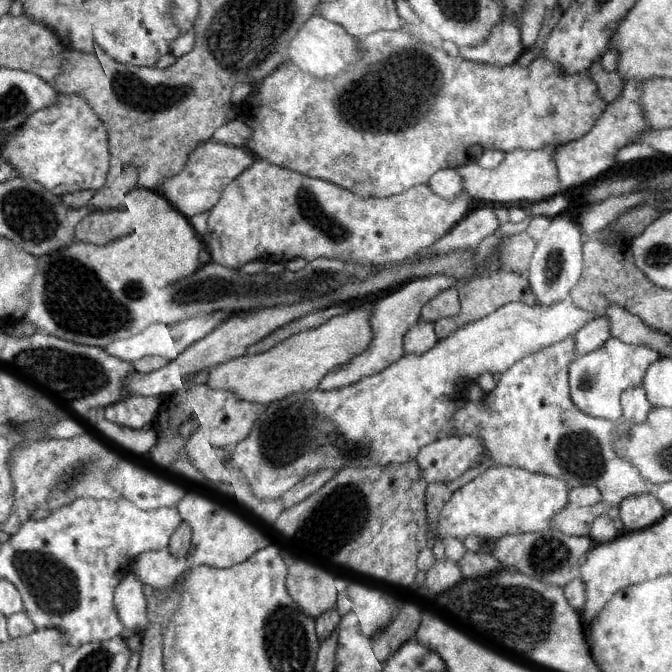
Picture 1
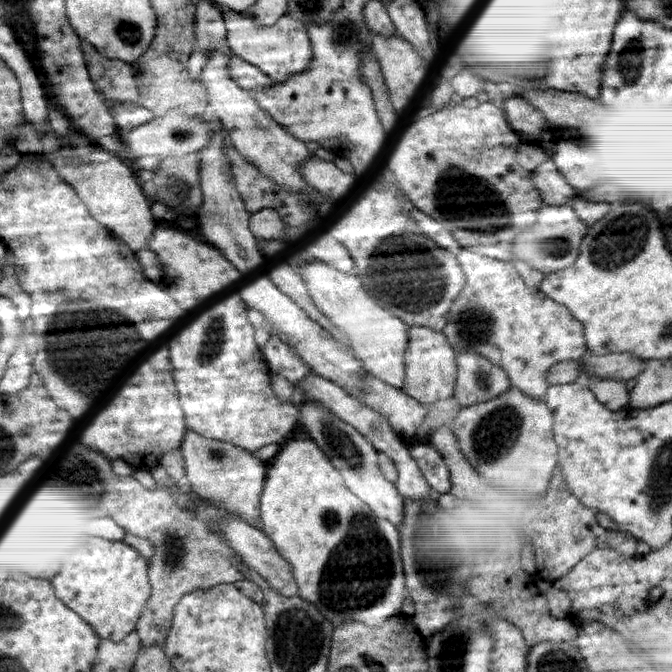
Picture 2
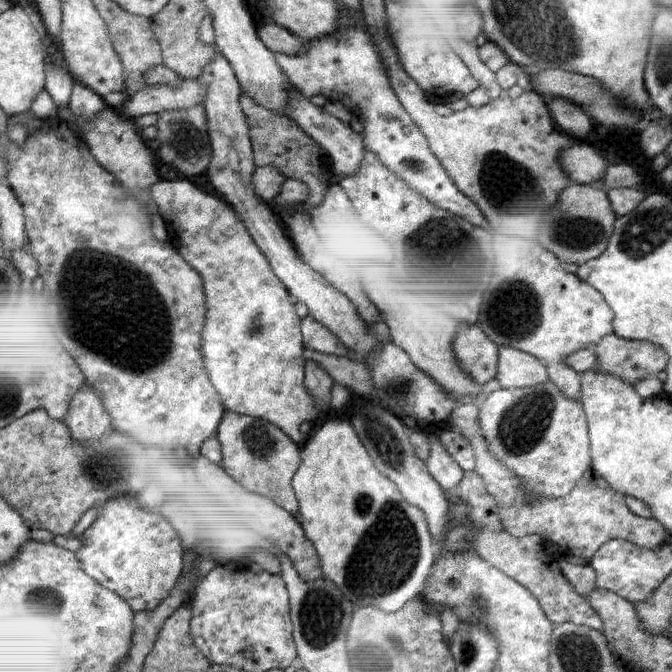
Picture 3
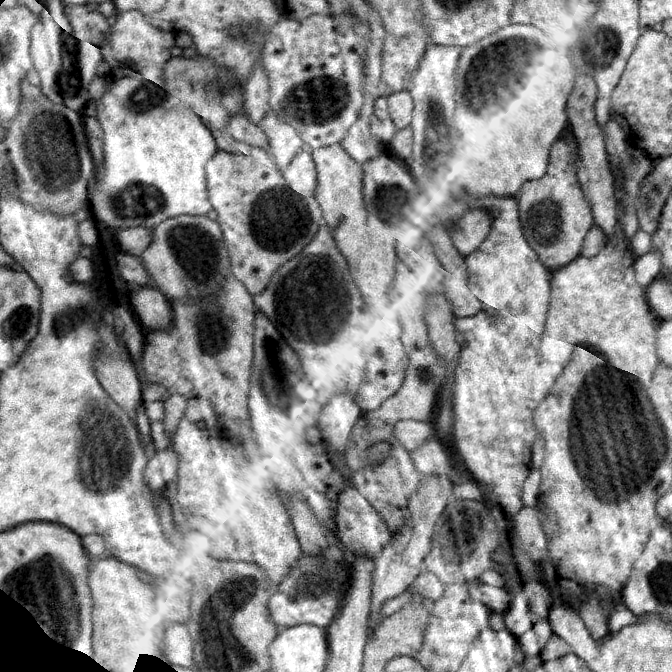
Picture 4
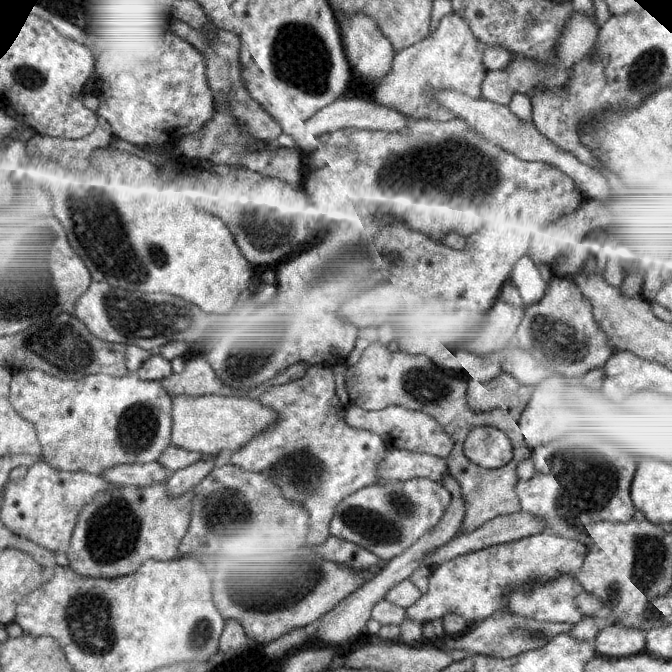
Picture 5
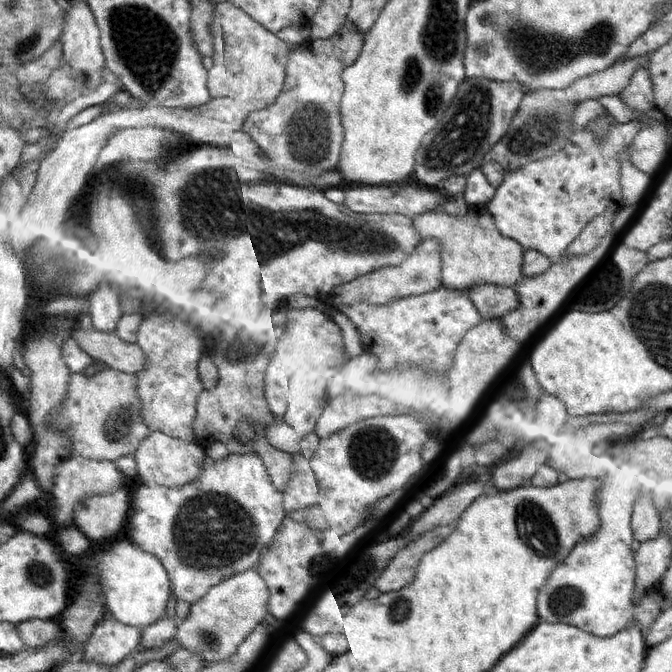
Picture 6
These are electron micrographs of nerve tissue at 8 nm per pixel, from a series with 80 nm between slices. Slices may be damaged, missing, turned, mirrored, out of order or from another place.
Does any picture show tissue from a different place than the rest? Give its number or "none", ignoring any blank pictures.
none

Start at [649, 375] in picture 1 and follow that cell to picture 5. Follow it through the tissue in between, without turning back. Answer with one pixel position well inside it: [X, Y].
[663, 492]

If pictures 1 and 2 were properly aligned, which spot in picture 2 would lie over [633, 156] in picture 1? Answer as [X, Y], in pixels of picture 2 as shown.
[54, 99]

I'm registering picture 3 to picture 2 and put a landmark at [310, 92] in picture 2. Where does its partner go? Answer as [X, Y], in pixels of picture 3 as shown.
[326, 46]

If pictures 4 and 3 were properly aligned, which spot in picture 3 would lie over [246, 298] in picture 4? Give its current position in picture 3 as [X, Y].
[493, 226]

